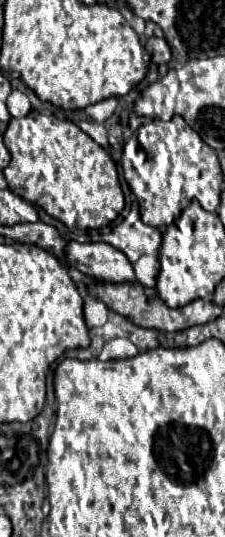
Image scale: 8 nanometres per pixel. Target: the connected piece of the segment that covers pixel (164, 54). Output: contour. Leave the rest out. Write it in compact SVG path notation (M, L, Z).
M148 37L148 39L146 39L146 49L150 51L152 61L154 61L156 65L160 65L160 63L170 63L170 61L172 61L170 45L168 45L164 39L158 39L158 37Z

